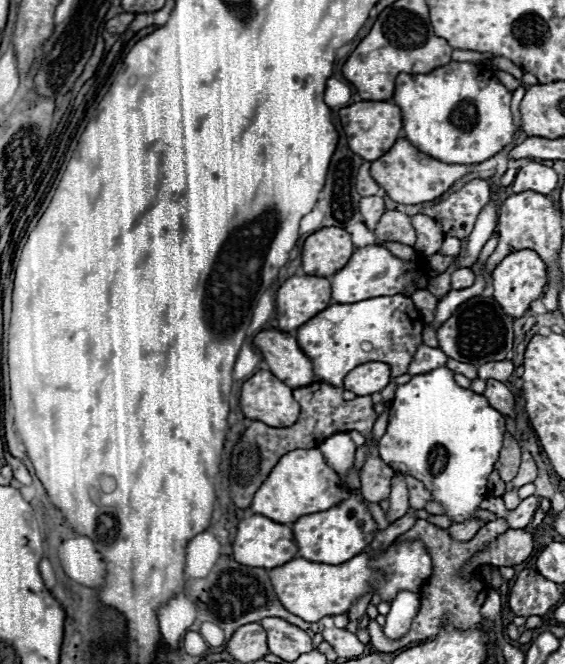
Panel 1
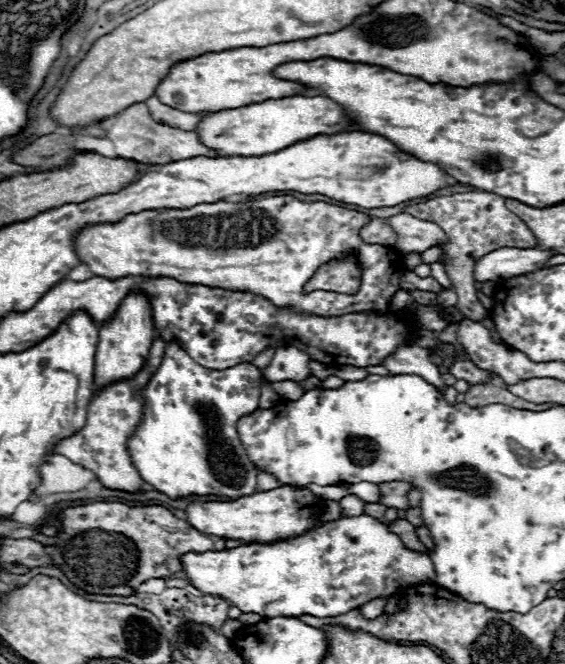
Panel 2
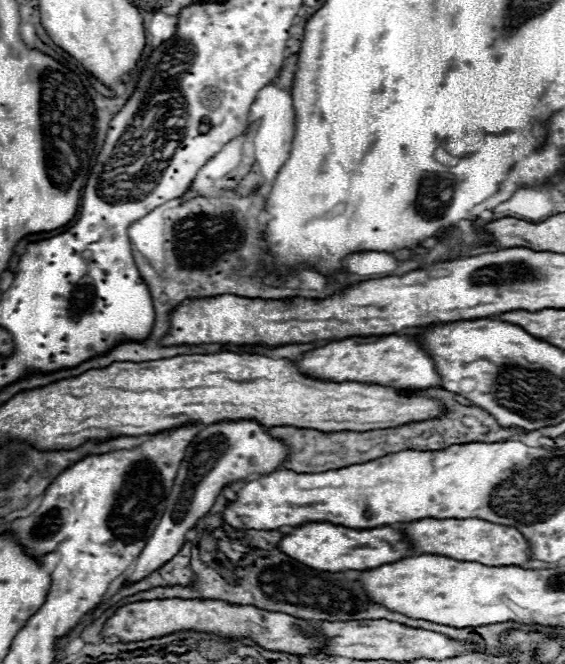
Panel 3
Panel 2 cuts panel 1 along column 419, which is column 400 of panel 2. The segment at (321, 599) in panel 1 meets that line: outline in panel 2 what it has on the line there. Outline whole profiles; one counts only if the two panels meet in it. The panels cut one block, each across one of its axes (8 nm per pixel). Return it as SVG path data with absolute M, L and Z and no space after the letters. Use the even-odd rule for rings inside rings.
M352 516L326 522L300 538L276 544L244 544L220 552L188 552L182 566L192 586L264 618L276 616L338 616L370 600L388 598L416 582L436 582L426 552L408 550L396 534L372 516Z

